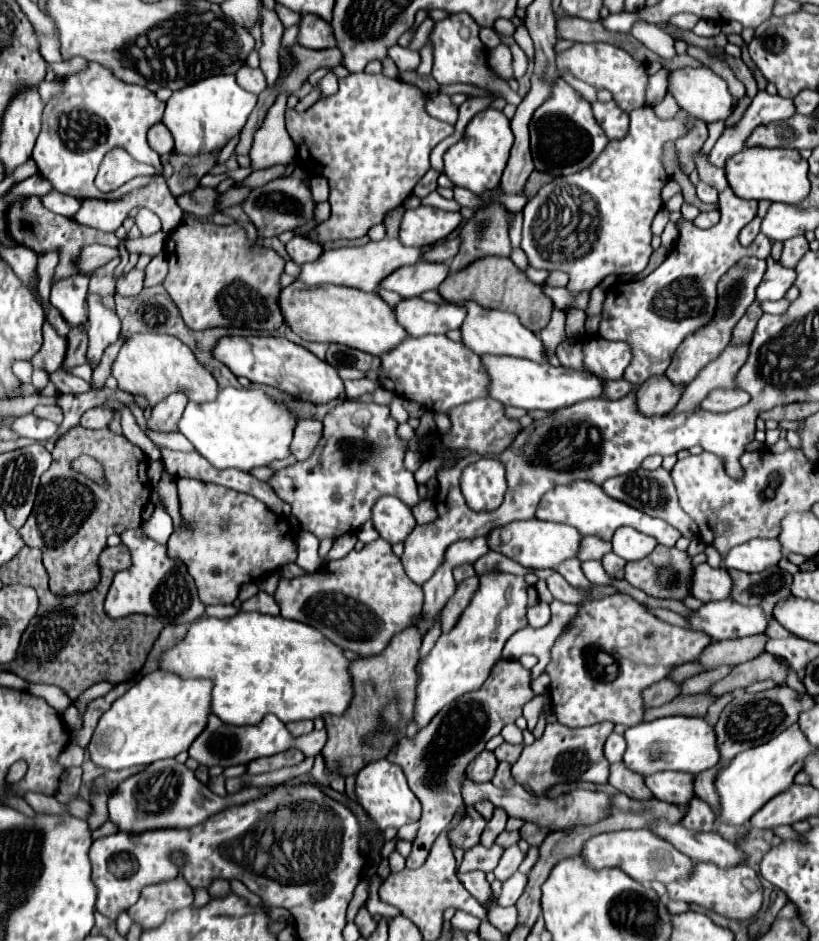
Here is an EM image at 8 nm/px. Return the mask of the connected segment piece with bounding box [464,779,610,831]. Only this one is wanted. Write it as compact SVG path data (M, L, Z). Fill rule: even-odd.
M466 781L464 783L464 801L466 805L474 805L480 799L488 799L492 801L496 807L504 807L506 813L512 817L522 817L528 821L536 821L540 827L548 827L550 831L558 831L558 829L568 829L568 827L576 827L576 825L592 825L598 819L604 819L608 813L608 801L610 795L602 793L602 791L572 791L566 793L558 799L548 799L548 797L534 797L532 793L528 793L522 785L514 785L512 789L498 789L492 783L474 783L474 781Z

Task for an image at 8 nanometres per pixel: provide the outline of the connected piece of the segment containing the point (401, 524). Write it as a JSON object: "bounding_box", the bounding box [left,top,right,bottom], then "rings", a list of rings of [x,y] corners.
{"bounding_box":[370,495,416,543],"rings":[[[384,495],[374,503],[370,521],[388,543],[402,543],[416,525],[410,507],[392,495]]]}

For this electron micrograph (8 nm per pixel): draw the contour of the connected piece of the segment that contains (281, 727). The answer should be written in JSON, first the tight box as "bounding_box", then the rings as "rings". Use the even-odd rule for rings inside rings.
{"bounding_box":[188,715,290,767],"rings":[[[210,715],[206,729],[194,739],[188,753],[200,765],[230,767],[230,765],[246,765],[252,759],[276,755],[286,749],[290,749],[290,733],[288,733],[286,725],[276,715],[266,715],[262,719],[262,723],[258,723],[258,725],[242,725],[242,727],[228,725],[228,723],[220,721],[216,715]]]}

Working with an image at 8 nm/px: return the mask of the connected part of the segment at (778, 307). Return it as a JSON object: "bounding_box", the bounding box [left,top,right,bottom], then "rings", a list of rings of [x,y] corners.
{"bounding_box":[762,299,790,315],"rings":[[[786,299],[766,301],[766,305],[762,305],[762,311],[764,311],[764,313],[772,313],[772,315],[782,315],[782,313],[786,313],[788,305],[790,305],[790,303],[788,303]]]}

